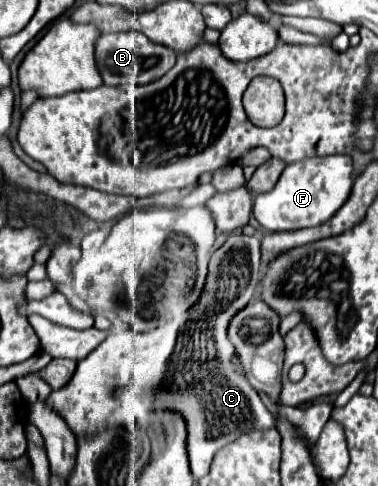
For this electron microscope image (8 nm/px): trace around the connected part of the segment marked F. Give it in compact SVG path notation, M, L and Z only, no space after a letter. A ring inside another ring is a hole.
M348 154L312 157L286 165L274 189L254 199L254 219L268 231L292 231L326 223L348 199L352 189L352 158Z

